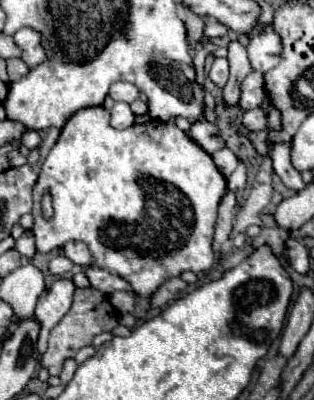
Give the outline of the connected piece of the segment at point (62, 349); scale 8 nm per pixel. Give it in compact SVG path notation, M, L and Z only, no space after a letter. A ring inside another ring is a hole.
M77 288L73 304L71 304L71 310L51 330L49 348L41 356L41 366L47 368L51 376L59 376L59 372L63 368L63 362L67 358L75 358L77 350L83 348L83 346L89 346L93 336L97 336L101 332L111 332L117 324L119 324L119 312L117 312L117 316L113 314L113 306L109 302L109 296L105 296L103 292L97 292L95 288Z

